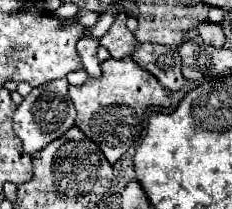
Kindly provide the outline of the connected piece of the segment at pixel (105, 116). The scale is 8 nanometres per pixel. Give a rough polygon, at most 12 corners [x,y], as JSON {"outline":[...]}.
{"outline":[[131,57],[69,87],[75,127],[115,163],[149,107],[171,103]]}

